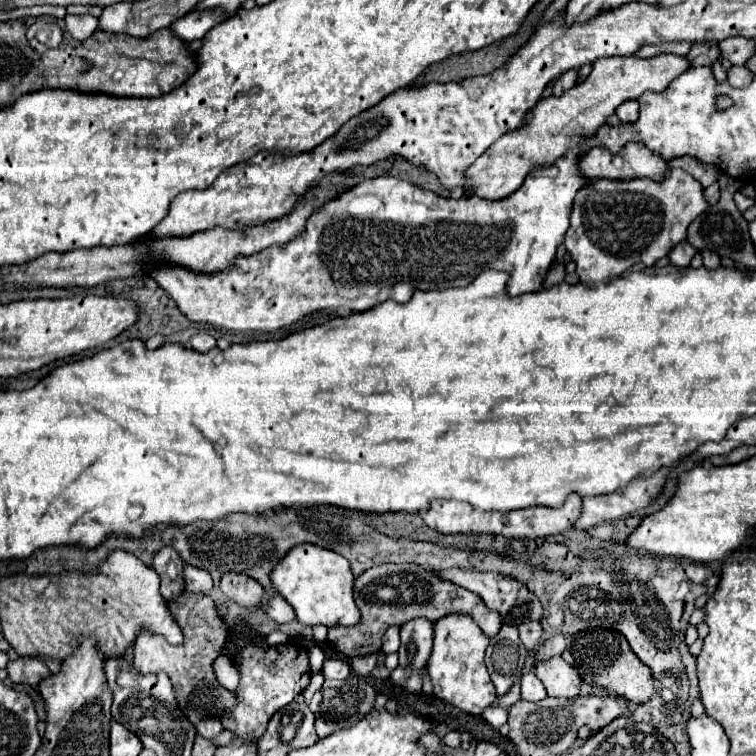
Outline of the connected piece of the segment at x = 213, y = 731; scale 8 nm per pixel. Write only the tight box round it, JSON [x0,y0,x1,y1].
[198,721,222,741]

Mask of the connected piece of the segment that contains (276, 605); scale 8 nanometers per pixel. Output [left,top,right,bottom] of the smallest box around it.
[266,595,296,625]

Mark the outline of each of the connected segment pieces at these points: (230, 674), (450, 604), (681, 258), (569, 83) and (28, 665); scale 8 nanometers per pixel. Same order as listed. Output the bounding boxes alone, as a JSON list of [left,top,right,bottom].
[[214,655,240,691],[328,563,502,659],[668,241,696,267],[552,71,578,97],[8,657,52,687]]

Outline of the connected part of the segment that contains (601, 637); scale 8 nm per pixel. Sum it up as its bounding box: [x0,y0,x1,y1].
[570,627,654,705]

